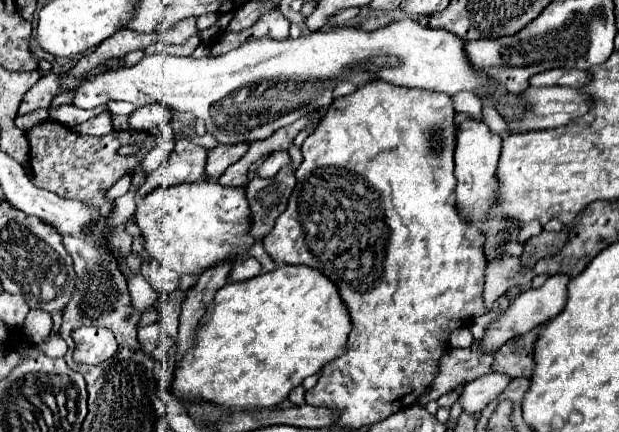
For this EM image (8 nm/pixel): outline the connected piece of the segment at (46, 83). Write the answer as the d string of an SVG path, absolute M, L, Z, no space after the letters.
M49 71L45 73L37 85L33 85L27 95L23 97L21 101L21 115L25 113L31 113L39 107L49 107L49 103L53 101L53 97L57 95L59 91L59 85L61 85L61 75L55 73L55 71Z

